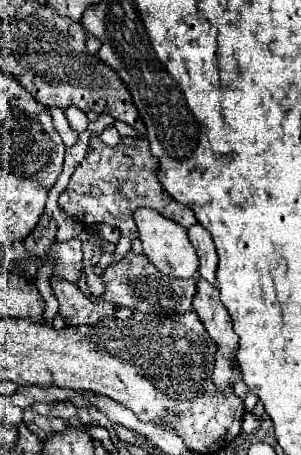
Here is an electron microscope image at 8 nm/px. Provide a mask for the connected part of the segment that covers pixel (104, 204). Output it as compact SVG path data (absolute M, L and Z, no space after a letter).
M90 137L88 153L84 161L76 167L76 171L70 177L70 183L66 191L60 193L58 205L64 209L70 217L74 217L82 225L98 225L108 223L116 229L120 229L122 237L136 239L136 223L132 221L132 213L140 207L156 209L160 215L180 223L182 227L190 227L196 223L194 213L188 207L182 207L176 203L160 185L156 173L158 173L158 159L150 153L148 141L144 139L130 139L124 137L120 145L108 147L100 141L100 137Z

